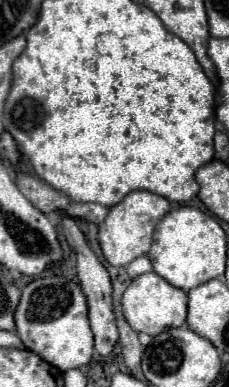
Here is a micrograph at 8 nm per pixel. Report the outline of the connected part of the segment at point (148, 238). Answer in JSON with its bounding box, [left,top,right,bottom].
[98,190,170,266]

